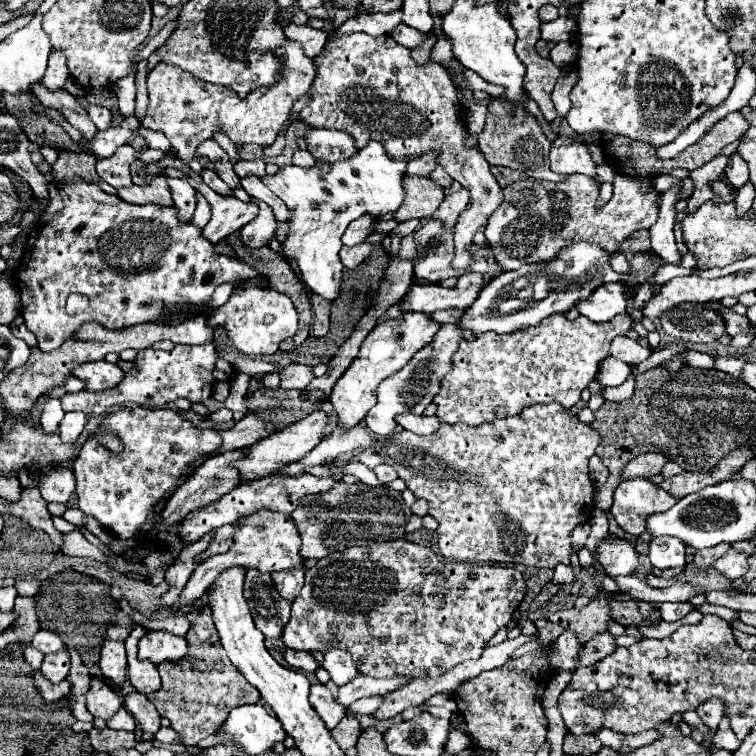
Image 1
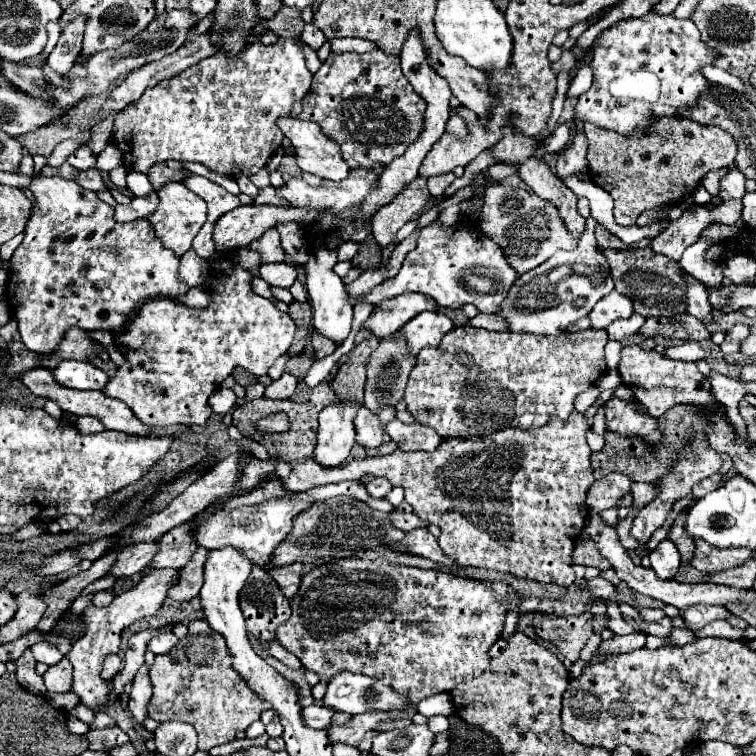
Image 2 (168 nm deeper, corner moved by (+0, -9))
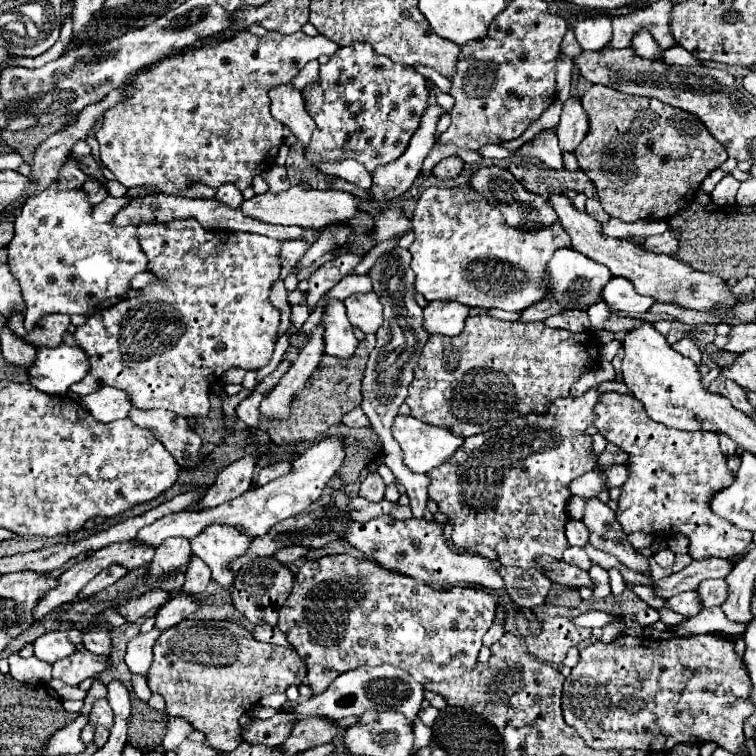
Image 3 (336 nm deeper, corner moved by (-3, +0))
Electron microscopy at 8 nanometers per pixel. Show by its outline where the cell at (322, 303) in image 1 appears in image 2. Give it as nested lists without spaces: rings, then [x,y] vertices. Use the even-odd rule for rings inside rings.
[[[318,332],[312,334],[312,346],[314,346],[314,352],[316,352],[318,358],[326,358],[328,354],[332,354],[336,350],[336,346],[328,338],[320,336]]]

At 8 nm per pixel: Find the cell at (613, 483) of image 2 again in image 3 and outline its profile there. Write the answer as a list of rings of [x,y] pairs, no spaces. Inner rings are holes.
[[[599,469],[587,471],[585,475],[577,477],[569,487],[571,487],[573,495],[579,495],[579,497],[583,497],[583,499],[595,499],[601,489],[607,489],[605,473],[599,471]]]

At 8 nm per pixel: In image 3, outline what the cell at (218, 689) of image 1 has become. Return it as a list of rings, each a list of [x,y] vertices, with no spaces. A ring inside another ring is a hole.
[[[185,619],[177,627],[163,631],[155,641],[155,659],[149,669],[147,683],[151,693],[159,693],[165,699],[167,715],[185,717],[195,729],[207,735],[207,745],[217,747],[221,751],[233,751],[241,743],[241,727],[239,717],[249,713],[265,695],[269,693],[285,693],[291,685],[301,685],[307,669],[303,659],[297,655],[293,647],[277,647],[269,643],[261,643],[253,639],[253,635],[231,623],[231,621],[197,621]]]

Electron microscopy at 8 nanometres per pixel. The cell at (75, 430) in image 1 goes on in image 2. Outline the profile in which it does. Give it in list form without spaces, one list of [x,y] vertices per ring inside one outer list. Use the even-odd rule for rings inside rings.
[[[80,416],[80,418],[76,420],[76,428],[78,428],[80,432],[84,432],[84,434],[106,430],[106,428],[104,428],[104,424],[102,424],[102,422],[98,422],[98,418],[94,418],[94,416]]]

